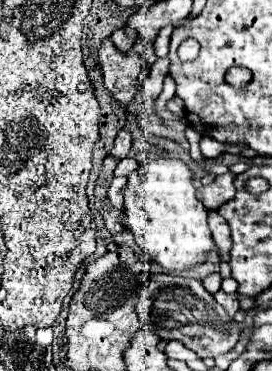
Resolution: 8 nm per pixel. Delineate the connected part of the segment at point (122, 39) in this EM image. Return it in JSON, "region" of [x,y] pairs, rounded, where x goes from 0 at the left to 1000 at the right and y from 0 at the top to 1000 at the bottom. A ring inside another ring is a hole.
{"region":[[[452,70],[445,81],[430,81],[430,86],[408,92],[408,108],[430,113],[430,124],[445,124],[452,140],[460,140],[460,135],[482,135],[496,102],[504,102],[504,86],[496,86],[489,75],[474,75],[474,70]]]}

